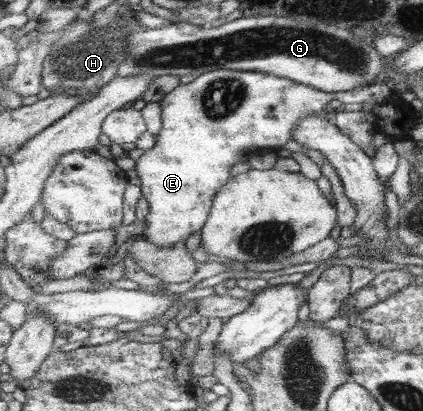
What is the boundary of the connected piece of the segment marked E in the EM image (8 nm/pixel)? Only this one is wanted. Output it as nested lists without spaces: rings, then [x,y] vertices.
[[[216,69],[187,84],[180,84],[159,103],[163,128],[155,137],[155,146],[145,150],[135,160],[135,170],[141,182],[143,197],[149,205],[149,213],[145,216],[147,228],[142,234],[158,247],[171,247],[179,241],[188,239],[207,224],[216,194],[233,178],[230,176],[232,167],[240,161],[242,151],[248,156],[278,151],[279,147],[292,141],[292,132],[300,120],[304,120],[311,113],[324,115],[330,110],[332,99],[342,104],[361,104],[370,99],[388,97],[391,93],[383,82],[357,87],[352,91],[328,93],[292,78],[236,69]]]

